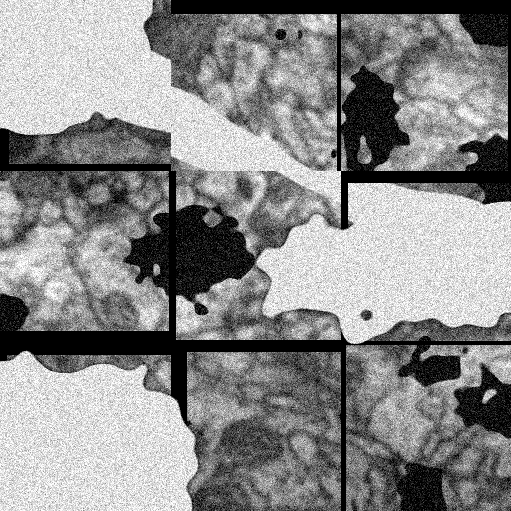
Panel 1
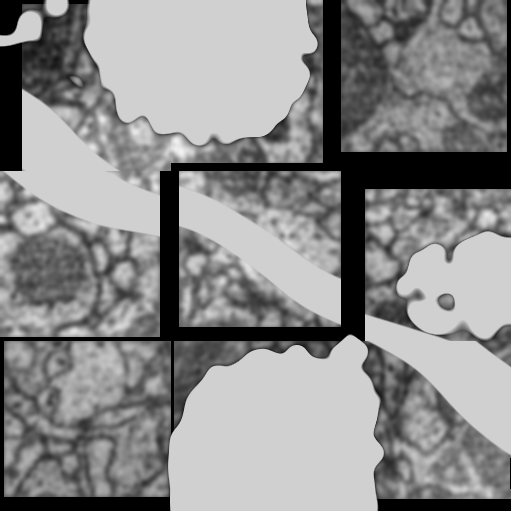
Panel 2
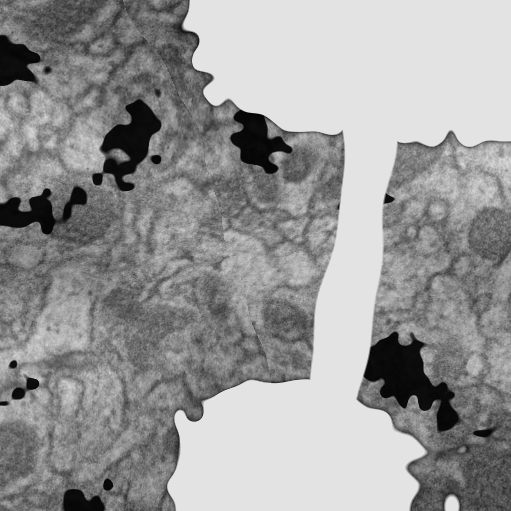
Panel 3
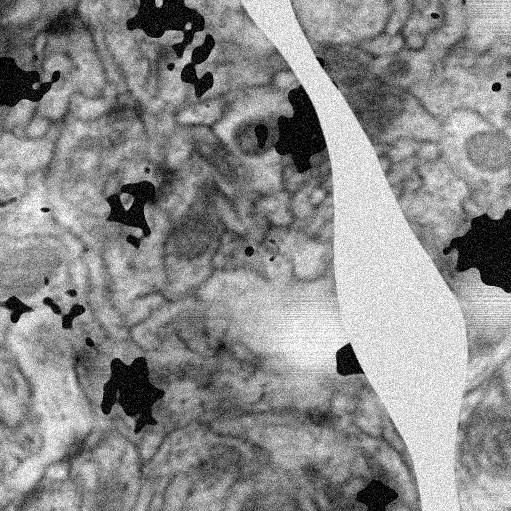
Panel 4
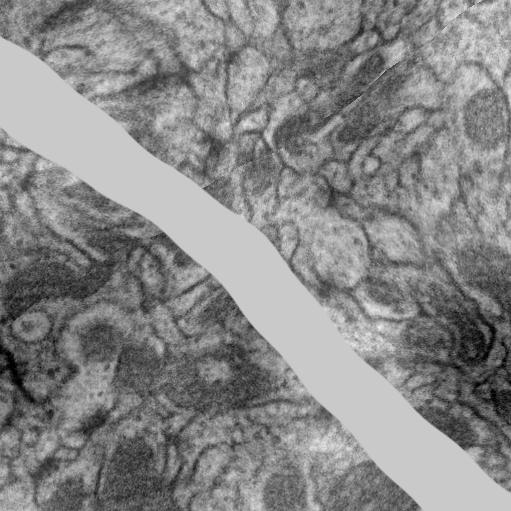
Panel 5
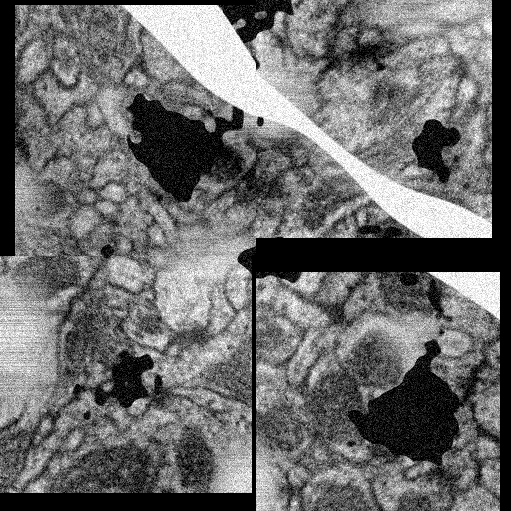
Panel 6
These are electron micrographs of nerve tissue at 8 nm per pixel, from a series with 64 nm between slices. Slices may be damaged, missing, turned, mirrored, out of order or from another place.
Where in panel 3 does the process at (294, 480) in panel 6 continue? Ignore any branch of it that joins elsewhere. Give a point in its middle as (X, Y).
(142, 382)

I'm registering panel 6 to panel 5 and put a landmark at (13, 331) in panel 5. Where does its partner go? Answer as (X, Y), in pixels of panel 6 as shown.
(470, 347)

